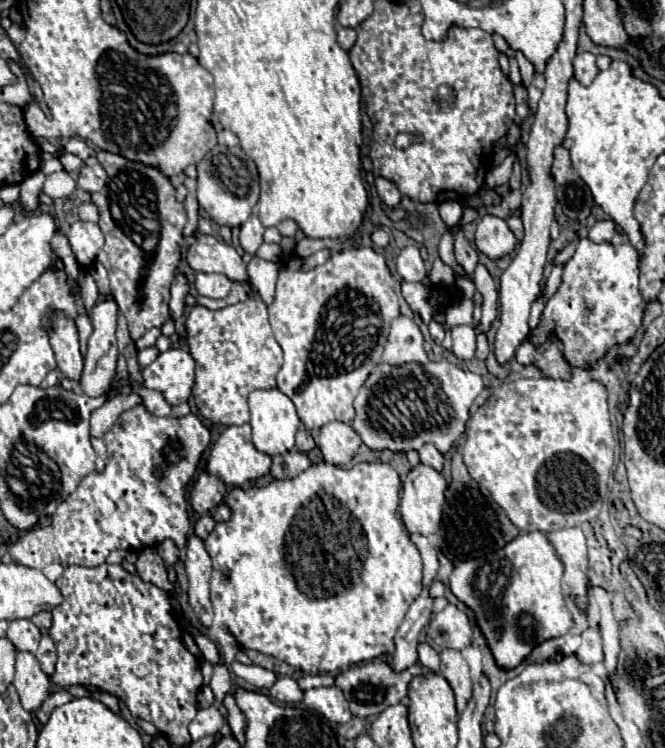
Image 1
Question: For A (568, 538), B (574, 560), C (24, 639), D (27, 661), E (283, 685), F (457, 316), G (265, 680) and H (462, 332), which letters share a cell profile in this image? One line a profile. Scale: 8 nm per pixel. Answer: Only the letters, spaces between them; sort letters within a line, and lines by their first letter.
A B
C
D
E
F
G
H

